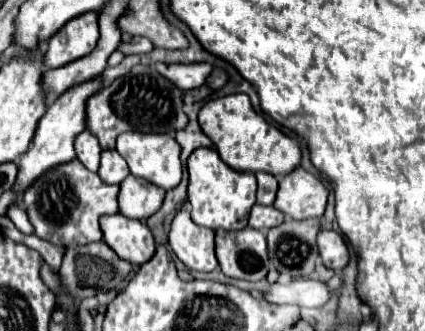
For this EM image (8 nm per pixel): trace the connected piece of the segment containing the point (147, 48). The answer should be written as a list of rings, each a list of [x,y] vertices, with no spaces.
[[[135,36],[129,42],[121,42],[117,50],[123,52],[125,56],[129,56],[129,54],[145,54],[145,52],[151,52],[153,50],[153,44],[147,38]]]

